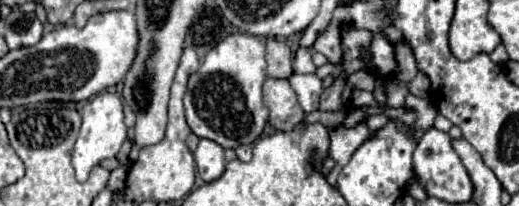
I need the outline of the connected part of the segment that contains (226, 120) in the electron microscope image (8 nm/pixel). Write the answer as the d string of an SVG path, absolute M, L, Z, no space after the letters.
M230 34L214 46L198 72L188 80L184 94L186 120L200 138L214 140L222 148L252 144L264 130L268 108L262 100L262 84L266 80L264 44L252 34Z

